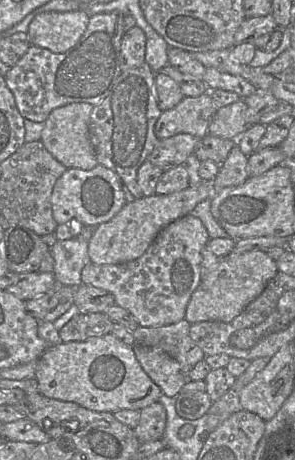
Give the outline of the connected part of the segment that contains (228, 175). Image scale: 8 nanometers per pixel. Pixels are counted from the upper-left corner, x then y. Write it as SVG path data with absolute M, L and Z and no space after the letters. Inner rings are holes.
M238 144L230 151L226 160L220 165L214 179L213 196L226 187L243 184L248 178L247 164L249 156L245 155Z

